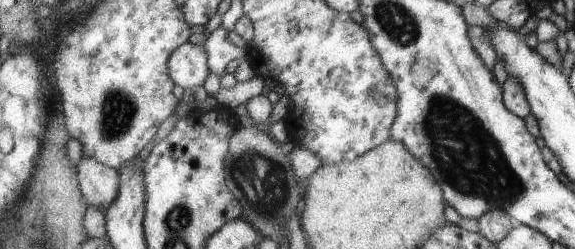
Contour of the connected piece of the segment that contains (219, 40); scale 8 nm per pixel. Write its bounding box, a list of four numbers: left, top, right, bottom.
[204,26,244,76]

